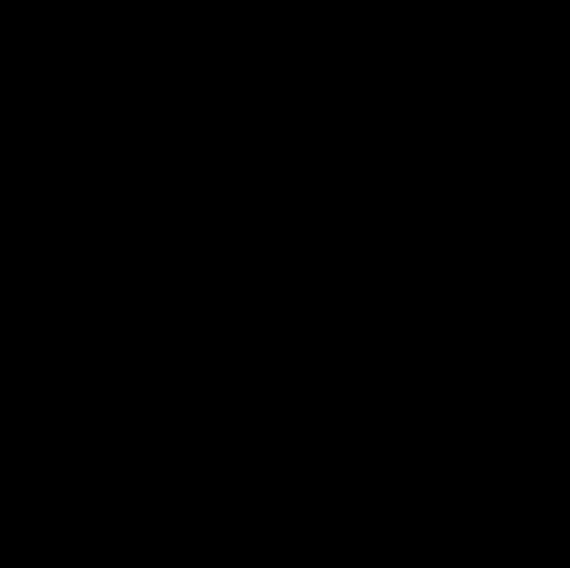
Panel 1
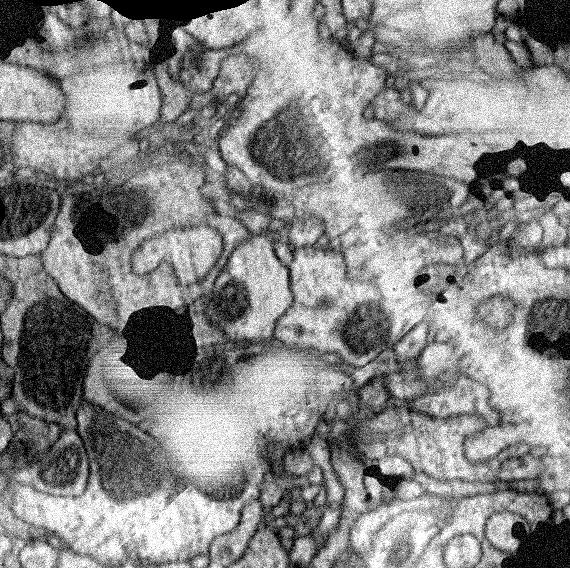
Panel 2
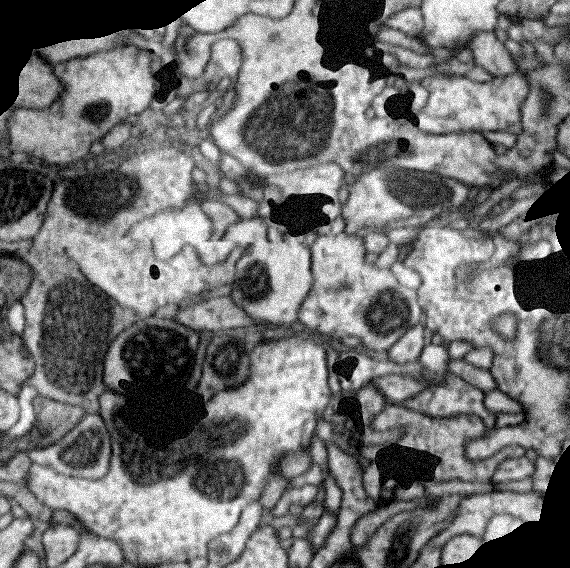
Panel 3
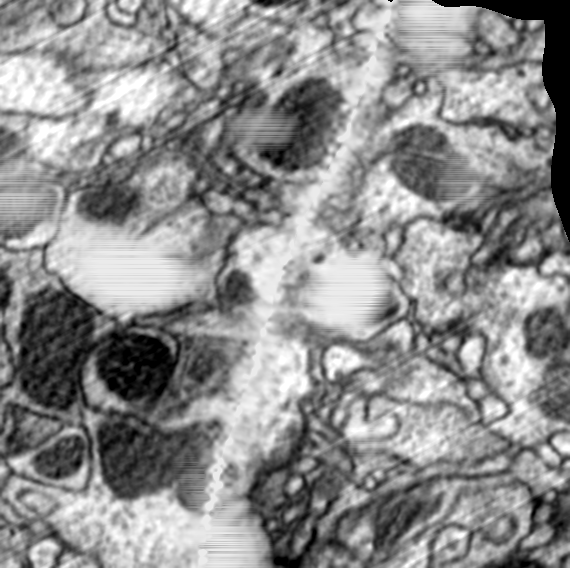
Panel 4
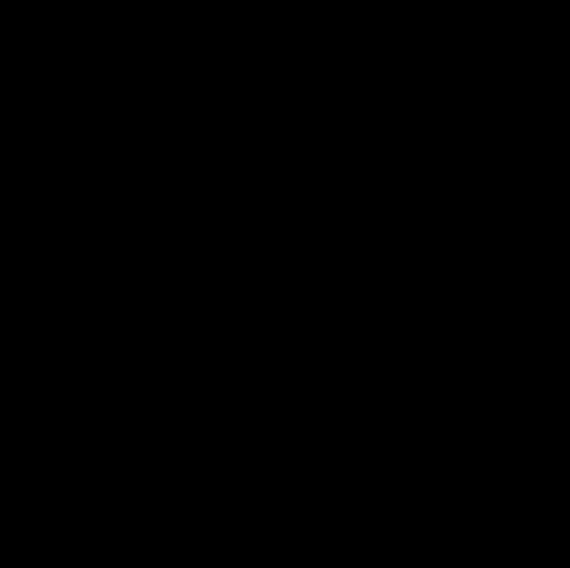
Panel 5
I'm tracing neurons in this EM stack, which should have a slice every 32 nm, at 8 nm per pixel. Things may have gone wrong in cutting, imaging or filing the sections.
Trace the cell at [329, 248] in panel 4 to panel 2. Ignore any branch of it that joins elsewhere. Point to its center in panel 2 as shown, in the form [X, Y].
[331, 314]

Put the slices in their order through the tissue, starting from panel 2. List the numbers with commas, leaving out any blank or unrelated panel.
2, 3, 4

